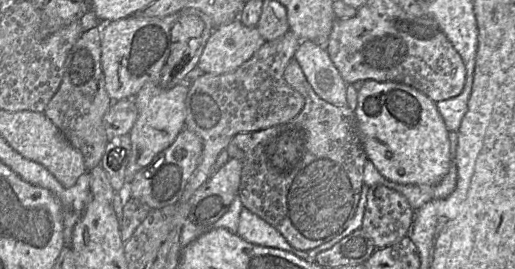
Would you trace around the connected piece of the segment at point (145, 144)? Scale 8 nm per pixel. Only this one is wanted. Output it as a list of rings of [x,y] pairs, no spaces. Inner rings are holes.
[[[146,83],[134,97],[133,100],[138,110],[138,117],[129,133],[132,153],[125,172],[125,183],[118,191],[124,203],[131,199],[128,184],[132,182],[135,175],[142,168],[148,166],[160,152],[167,149],[185,127],[185,101],[189,88],[190,86],[182,83],[169,89],[161,88],[153,83]]]

